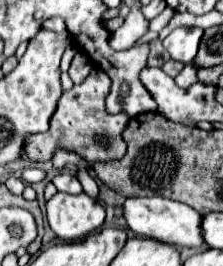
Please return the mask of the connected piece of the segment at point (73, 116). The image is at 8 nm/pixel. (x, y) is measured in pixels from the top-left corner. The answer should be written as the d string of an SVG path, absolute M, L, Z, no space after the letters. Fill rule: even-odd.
M94 68L82 84L64 92L60 98L58 110L54 112L54 118L50 120L48 132L26 138L24 156L42 164L52 158L56 148L66 148L66 150L78 152L90 164L90 168L94 162L110 162L110 160L122 158L122 152L126 152L126 142L122 140L122 132L124 132L130 118L128 118L128 114L112 116L106 112L104 100L110 92L110 84L112 84L110 76L104 70ZM100 138L106 138L108 142L100 144L98 142Z

